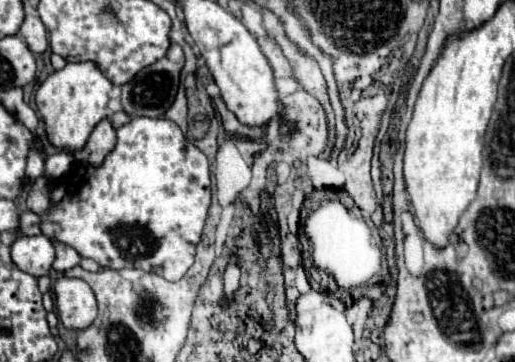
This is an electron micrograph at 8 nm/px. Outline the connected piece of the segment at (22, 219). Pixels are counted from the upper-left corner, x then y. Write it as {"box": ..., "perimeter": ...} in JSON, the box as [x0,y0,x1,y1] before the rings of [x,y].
{"box":[19,211,39,235],"perimeter":[[[23,211],[19,215],[19,235],[39,235],[39,215],[31,213],[31,211]]]}

